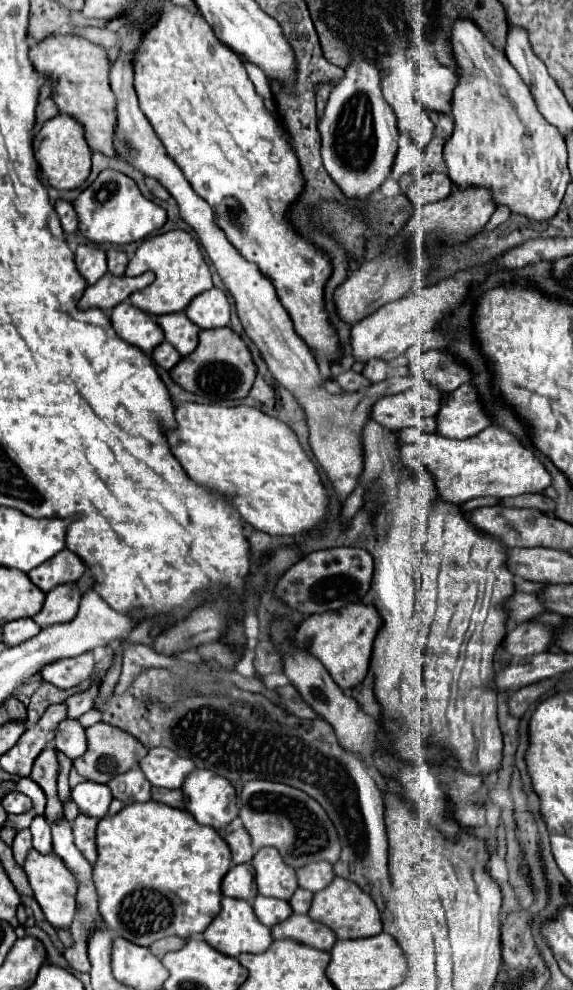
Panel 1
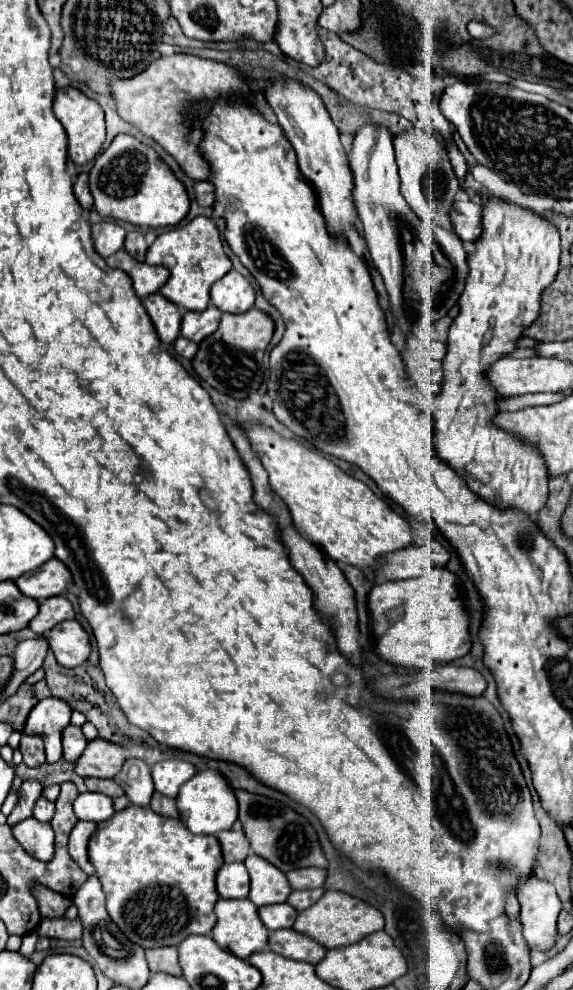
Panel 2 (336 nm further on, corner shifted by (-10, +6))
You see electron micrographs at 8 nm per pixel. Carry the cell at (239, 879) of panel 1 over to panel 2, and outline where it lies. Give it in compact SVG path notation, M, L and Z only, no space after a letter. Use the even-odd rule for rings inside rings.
M242 862L222 864L216 872L216 890L222 898L246 898L248 888L250 880Z

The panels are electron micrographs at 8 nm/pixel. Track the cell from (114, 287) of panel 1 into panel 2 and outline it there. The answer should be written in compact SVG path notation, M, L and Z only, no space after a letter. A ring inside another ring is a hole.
M124 248L118 250L114 256L106 258L106 264L110 268L120 268L124 270L134 284L134 290L140 298L146 298L154 292L158 292L162 288L162 284L166 284L170 272L164 266L150 266L146 262L138 262L134 260Z

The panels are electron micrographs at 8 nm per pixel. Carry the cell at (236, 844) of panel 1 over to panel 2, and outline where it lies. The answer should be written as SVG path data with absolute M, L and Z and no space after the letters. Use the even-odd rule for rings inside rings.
M226 830L226 832L218 832L216 838L218 838L218 842L220 842L224 862L244 862L246 856L250 854L248 840L246 840L244 832Z

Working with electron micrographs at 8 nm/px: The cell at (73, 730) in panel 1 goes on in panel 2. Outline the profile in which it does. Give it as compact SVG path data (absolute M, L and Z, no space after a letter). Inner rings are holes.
M70 724L70 726L66 726L64 732L62 732L62 744L64 744L64 760L76 762L78 756L84 752L88 740L84 738L82 728Z

